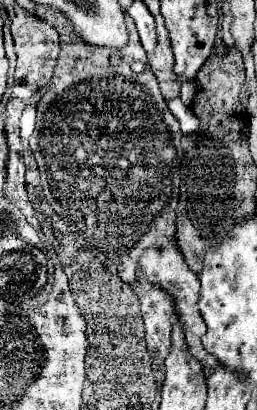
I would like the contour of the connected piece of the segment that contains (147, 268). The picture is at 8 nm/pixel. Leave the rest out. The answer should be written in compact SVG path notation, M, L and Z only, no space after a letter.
M160 237L152 247L148 247L144 251L144 255L140 257L140 269L142 273L146 275L146 279L156 285L158 289L164 289L168 291L168 295L174 297L174 307L184 323L184 333L186 333L186 343L190 347L190 353L202 363L204 369L216 369L218 367L218 361L216 357L212 357L204 347L202 347L202 335L206 333L206 325L204 325L204 319L200 317L200 311L196 307L196 301L198 301L198 289L200 289L200 281L198 281L198 275L184 263L184 257L180 253L180 249L176 247L176 241L172 237Z

